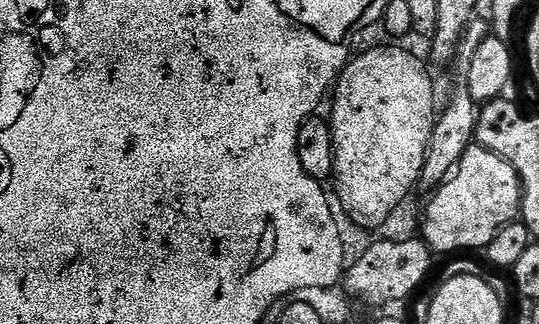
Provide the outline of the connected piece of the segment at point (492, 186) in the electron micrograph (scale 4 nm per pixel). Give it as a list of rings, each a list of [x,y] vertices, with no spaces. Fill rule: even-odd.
[[[472,146],[458,160],[458,166],[446,183],[441,184],[433,193],[430,201],[424,204],[424,215],[420,220],[420,236],[435,253],[458,252],[461,248],[485,249],[486,245],[500,234],[506,224],[515,223],[522,210],[522,179],[504,158],[492,154],[486,148]]]

